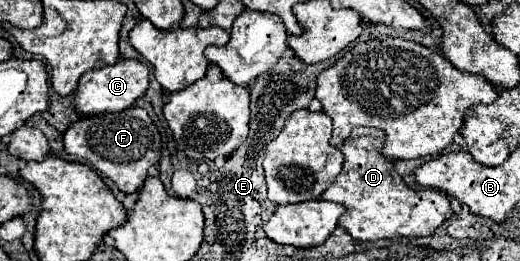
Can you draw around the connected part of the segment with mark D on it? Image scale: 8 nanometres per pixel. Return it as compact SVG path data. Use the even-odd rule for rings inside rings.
M356 127L344 141L344 167L324 193L322 199L342 203L346 207L338 225L344 227L356 241L378 241L396 235L402 237L426 237L432 235L444 219L450 219L450 199L442 191L434 189L410 189L396 173L392 161L382 157L384 133L372 127Z

